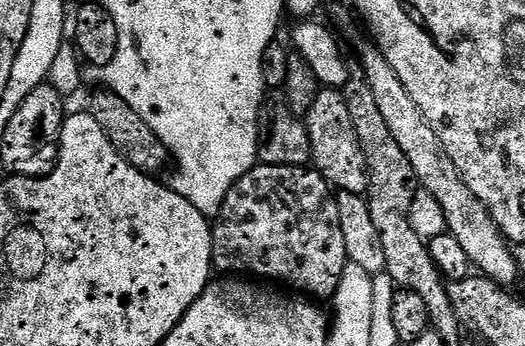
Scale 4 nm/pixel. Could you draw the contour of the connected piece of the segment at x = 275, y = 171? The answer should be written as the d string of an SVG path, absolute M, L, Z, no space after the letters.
M263 164L253 166L250 172L246 172L236 181L234 188L230 188L226 200L220 205L220 210L212 222L212 264L219 273L221 270L224 273L221 275L224 276L255 276L257 279L267 280L269 283L285 282L286 285L293 286L296 289L293 291L299 292L301 295L311 296L316 300L331 299L342 280L342 272L349 264L346 240L342 237L342 220L338 216L338 204L333 187L329 186L328 181L315 168L308 166L266 166Z

